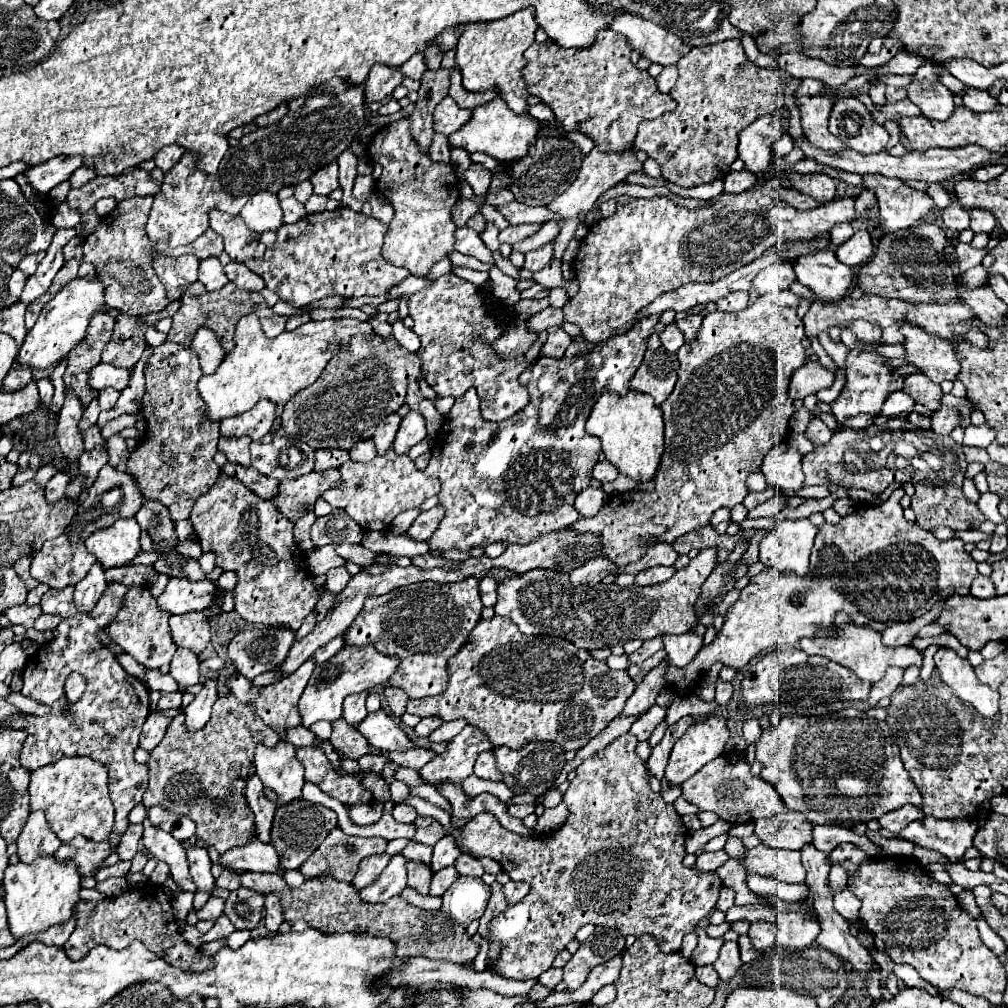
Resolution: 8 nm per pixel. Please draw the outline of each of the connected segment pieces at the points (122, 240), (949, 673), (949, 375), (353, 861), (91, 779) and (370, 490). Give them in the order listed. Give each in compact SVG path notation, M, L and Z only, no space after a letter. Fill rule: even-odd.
M131 197L127 201L117 203L117 207L101 219L99 229L91 233L83 245L85 255L81 261L83 263L91 261L97 269L97 275L107 285L107 293L105 293L107 305L125 315L147 315L147 313L163 311L171 303L171 299L165 295L163 283L157 279L155 269L151 267L151 253L153 253L151 245L159 247L157 251L161 251L163 255L193 253L199 259L207 259L207 257L219 257L223 253L223 239L213 229L207 229L203 235L199 235L195 243L177 249L167 247L163 241L151 241L145 233L147 213L151 205L153 205L153 197Z
M939 647L935 667L961 701L973 705L987 719L999 719L999 693L975 677L973 665L967 659L961 659L949 647Z
M907 321L899 323L903 337L903 347L907 363L915 365L931 381L941 383L945 379L955 379L959 373L959 361L955 359L953 347L945 337L927 333L925 329L911 325Z
M335 827L327 839L319 845L319 849L299 867L305 879L317 875L331 875L337 881L351 883L359 861L363 857L385 853L387 841L383 837L353 837Z
M63 757L55 763L39 767L31 773L31 809L43 809L45 817L61 837L71 841L75 835L89 837L93 841L105 841L111 835L115 823L115 809L107 791L107 769L91 757Z
M393 449L377 455L373 461L367 463L349 459L339 467L339 471L339 485L333 485L329 491L325 491L323 499L333 509L343 509L365 531L387 531L399 513L419 507L425 499L437 495L441 489L439 479L427 477L415 467L409 455L395 455Z

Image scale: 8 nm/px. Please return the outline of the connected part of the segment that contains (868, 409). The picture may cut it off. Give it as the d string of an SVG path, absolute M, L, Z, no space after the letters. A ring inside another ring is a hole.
M849 349L849 355L845 359L845 375L847 375L847 383L841 395L831 403L831 413L839 423L851 429L871 427L873 419L881 415L881 407L885 399L891 393L903 389L905 383L905 375L897 375L895 367L889 365L889 359L871 349Z

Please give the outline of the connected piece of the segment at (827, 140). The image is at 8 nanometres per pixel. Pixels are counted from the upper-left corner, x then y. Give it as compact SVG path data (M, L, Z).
M823 95L797 99L797 107L801 113L801 127L805 137L815 147L825 151L843 151L845 145L827 129L827 117L831 113L831 105L835 105L835 101Z

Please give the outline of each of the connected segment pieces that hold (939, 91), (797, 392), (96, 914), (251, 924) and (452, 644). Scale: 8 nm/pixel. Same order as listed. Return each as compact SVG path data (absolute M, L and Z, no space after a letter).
M913 81L909 87L907 87L907 93L909 93L909 99L923 111L925 117L929 119L949 119L953 109L955 109L955 103L953 103L953 93L941 85L941 83L933 83L929 87L921 87L917 81Z
M807 361L803 367L799 367L789 383L789 397L791 399L803 399L807 395L815 395L821 389L831 387L835 381L835 373L827 367L823 367L819 361Z
M145 883L143 887L127 889L119 897L107 897L99 903L93 901L79 901L75 907L77 925L69 941L63 945L63 951L71 961L83 959L91 947L105 945L111 949L125 949L131 945L131 941L139 939L149 951L160 955L173 967L187 967L189 973L203 973L211 967L211 957L203 955L197 947L189 945L181 933L179 925L173 917L171 907L171 895L161 887L153 883Z
M241 887L233 891L225 901L225 915L237 929L255 929L261 921L263 905L265 899L261 893Z
M469 577L467 581L443 583L443 585L425 581L425 583L399 587L381 597L369 597L365 601L363 611L357 615L353 625L347 629L345 643L359 645L359 647L373 643L377 651L401 657L401 665L389 679L389 685L401 687L409 695L409 699L423 699L429 695L439 695L447 685L447 667L445 667L447 659L451 655L455 655L459 651L459 647L463 647L473 625L481 619L483 603L479 599L477 585L479 585L479 579L475 579L475 577Z

